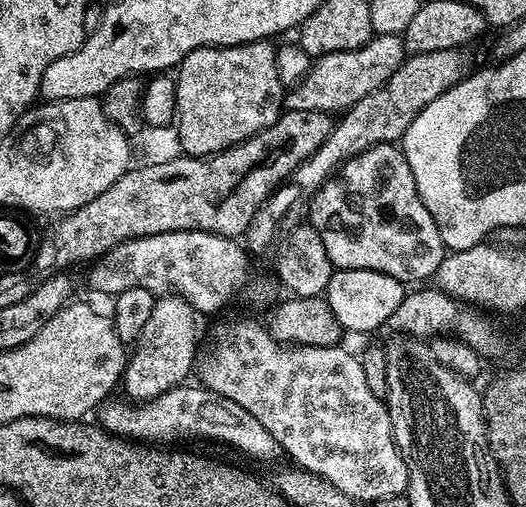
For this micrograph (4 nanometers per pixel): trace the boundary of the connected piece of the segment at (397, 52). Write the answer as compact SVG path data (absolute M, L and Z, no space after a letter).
M374 35L373 39L367 41L362 48L318 56L312 61L308 75L300 83L286 91L284 107L288 110L315 110L330 114L344 113L345 109L355 106L355 102L359 102L359 98L367 98L367 94L379 90L379 86L385 84L387 78L391 78L391 74L395 74L395 70L399 70L399 66L406 58L407 49L401 36L378 35Z

